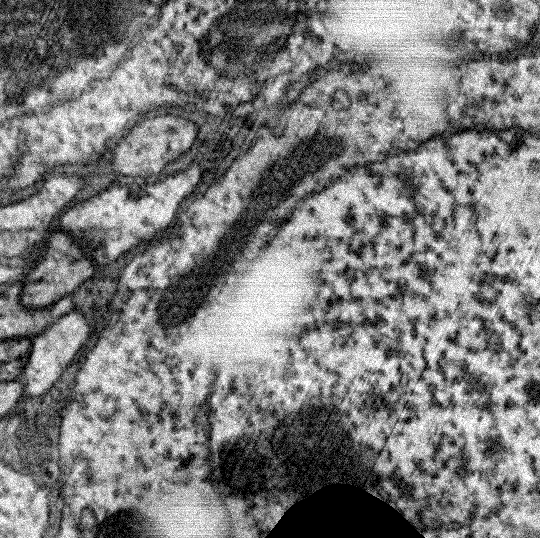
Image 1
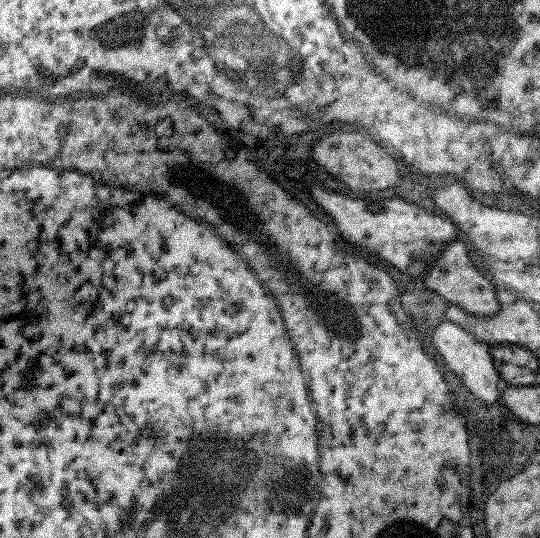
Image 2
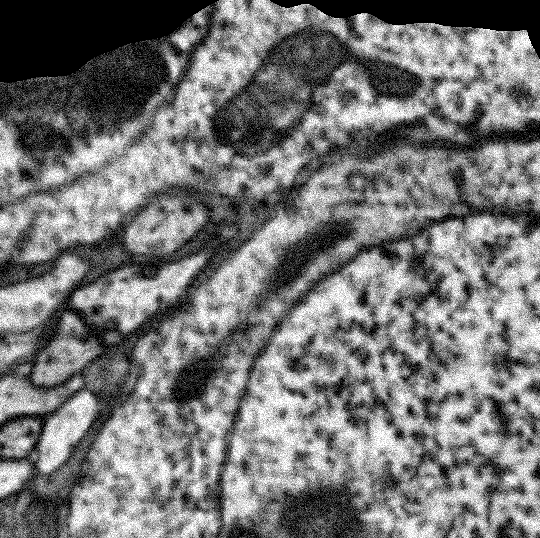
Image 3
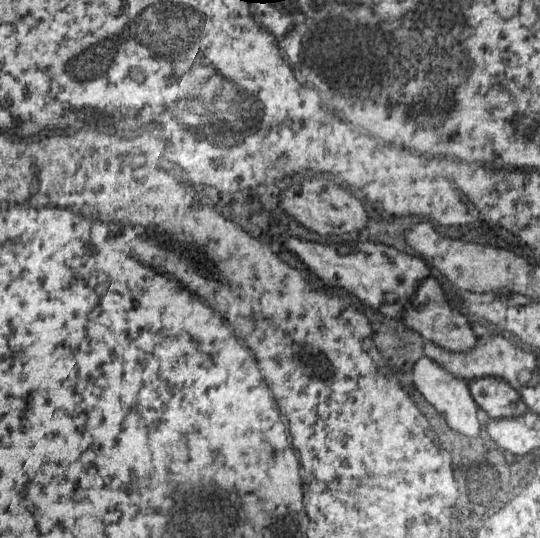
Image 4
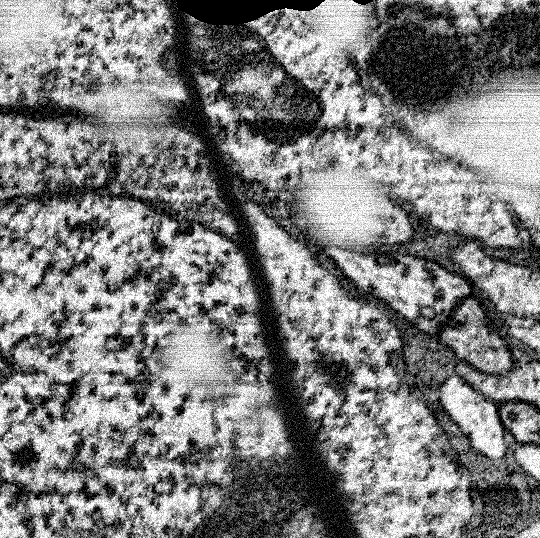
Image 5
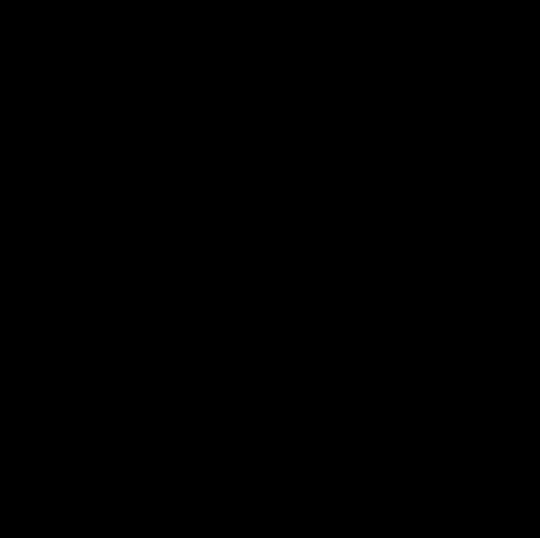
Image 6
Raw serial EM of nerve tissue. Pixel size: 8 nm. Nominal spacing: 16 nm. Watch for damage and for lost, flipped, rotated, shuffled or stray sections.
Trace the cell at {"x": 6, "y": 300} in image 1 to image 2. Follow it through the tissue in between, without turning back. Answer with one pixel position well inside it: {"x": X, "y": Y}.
{"x": 516, "y": 324}

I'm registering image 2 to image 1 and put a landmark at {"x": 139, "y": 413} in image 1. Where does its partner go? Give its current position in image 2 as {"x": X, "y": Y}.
{"x": 386, "y": 426}

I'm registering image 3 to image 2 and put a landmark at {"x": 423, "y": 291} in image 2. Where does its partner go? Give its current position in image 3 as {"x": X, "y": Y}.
{"x": 106, "y": 358}

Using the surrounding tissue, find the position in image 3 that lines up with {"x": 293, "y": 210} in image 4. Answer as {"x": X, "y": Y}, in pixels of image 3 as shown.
{"x": 193, "y": 227}

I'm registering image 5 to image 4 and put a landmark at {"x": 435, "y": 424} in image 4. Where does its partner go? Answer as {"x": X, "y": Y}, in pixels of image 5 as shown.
{"x": 457, "y": 442}

